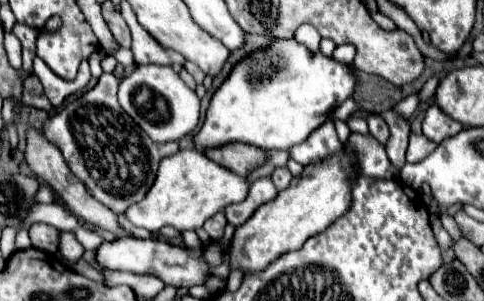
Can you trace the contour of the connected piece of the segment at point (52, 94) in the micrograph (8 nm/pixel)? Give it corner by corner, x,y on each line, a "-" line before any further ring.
39,57
35,59
35,75
41,79
45,95
49,97
53,107
59,107
65,97
69,97
75,91
83,89
89,83
89,79
91,79
91,71
89,71
89,61
87,59
81,63
79,75
73,81
61,81
61,77
57,77

